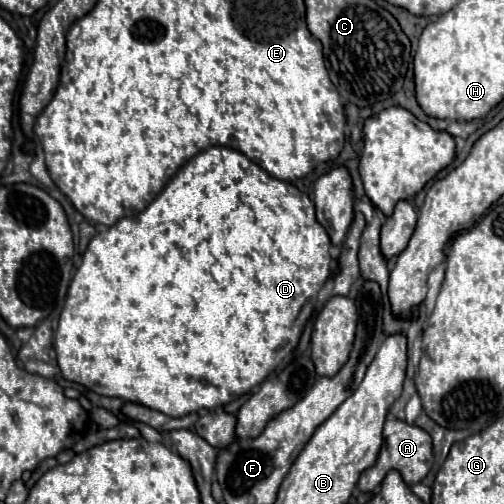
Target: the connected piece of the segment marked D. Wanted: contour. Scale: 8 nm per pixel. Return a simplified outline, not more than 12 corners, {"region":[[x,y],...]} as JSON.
{"region":[[210,147],[98,233],[68,381],[168,417],[298,345],[314,203]]}

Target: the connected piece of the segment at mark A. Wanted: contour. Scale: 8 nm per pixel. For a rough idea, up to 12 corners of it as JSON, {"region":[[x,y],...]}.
{"region":[[398,419],[384,425],[384,449],[360,475],[364,493],[390,469],[408,487],[432,467],[432,439]]}

